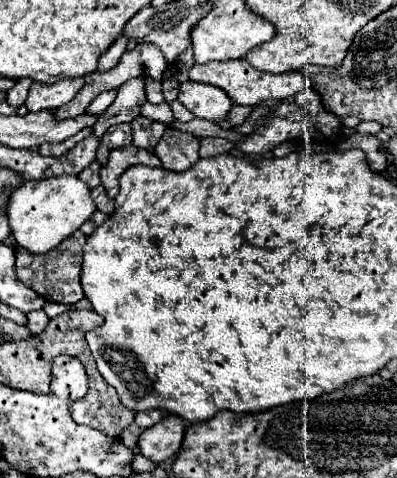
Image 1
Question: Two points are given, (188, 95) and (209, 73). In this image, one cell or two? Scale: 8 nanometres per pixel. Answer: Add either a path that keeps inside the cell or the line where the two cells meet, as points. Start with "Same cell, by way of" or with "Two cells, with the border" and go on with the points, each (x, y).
Two cells, with the border (190, 79), (221, 88), (234, 103)

